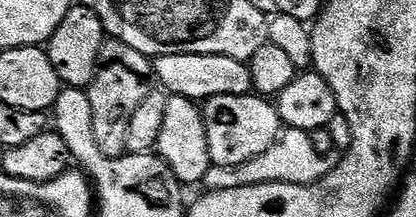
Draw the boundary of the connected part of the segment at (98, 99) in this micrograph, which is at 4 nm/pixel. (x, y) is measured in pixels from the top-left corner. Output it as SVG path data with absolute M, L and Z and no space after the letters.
M107 41L104 50L107 55L119 54L122 58L128 58L128 62L127 67L103 65L86 90L92 116L92 136L96 140L96 148L100 148L104 156L120 158L127 153L128 128L132 118L152 91L149 85L152 83L152 62L146 55L136 52L136 48L128 48L128 44L123 42Z

